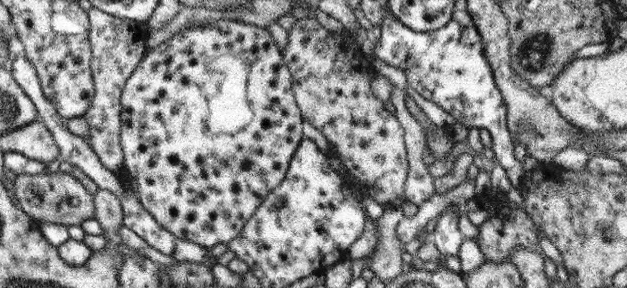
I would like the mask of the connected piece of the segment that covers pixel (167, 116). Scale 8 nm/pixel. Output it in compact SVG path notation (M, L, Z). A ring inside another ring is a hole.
M221 20L212 24L200 24L192 28L184 28L160 45L147 50L142 61L130 74L124 84L121 98L121 134L120 145L123 154L123 165L126 176L136 181L137 196L140 203L152 217L166 229L178 237L211 248L218 244L229 244L238 237L246 221L252 217L256 208L262 203L266 194L280 185L288 171L302 133L301 111L295 101L292 89L292 76L285 64L283 54L278 50L274 38L266 28L238 21Z

